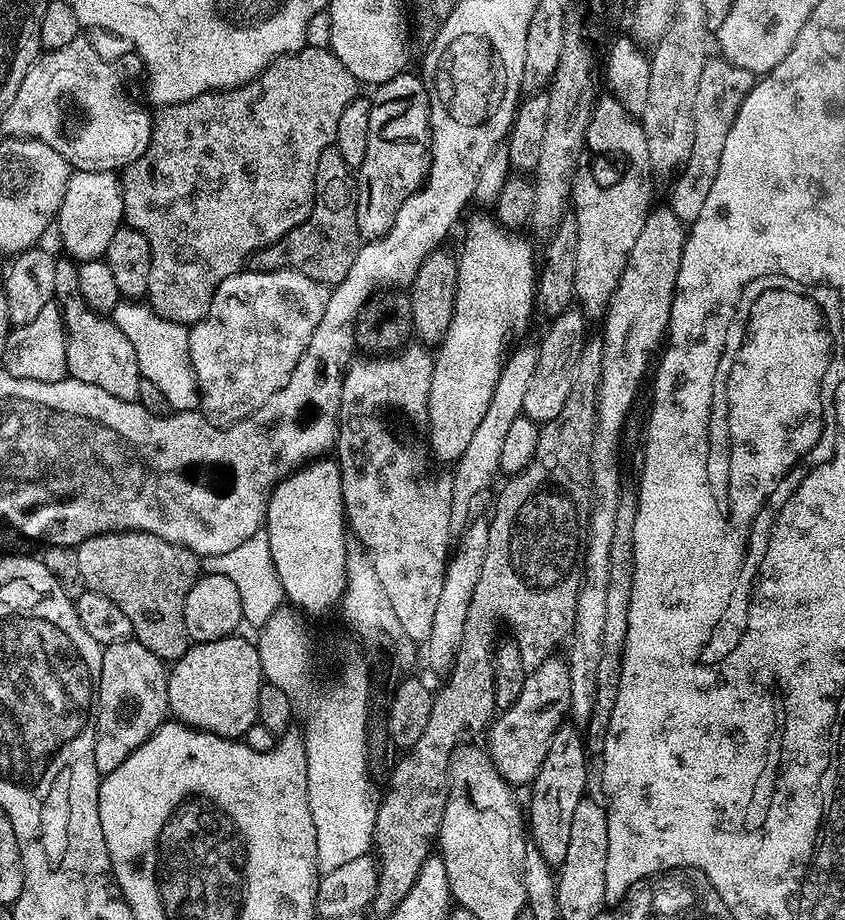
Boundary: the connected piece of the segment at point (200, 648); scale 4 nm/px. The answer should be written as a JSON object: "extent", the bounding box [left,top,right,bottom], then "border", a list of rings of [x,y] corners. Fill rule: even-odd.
{"extent":[168,634,264,741],"border":[[[220,634],[214,642],[193,643],[184,659],[175,661],[168,673],[168,711],[190,728],[239,741],[243,732],[258,722],[256,692],[263,683],[264,671],[262,662],[256,659],[255,643],[244,636]]]}

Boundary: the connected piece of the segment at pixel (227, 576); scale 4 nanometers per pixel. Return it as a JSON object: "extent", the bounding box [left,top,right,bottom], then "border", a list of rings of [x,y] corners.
{"extent":[202,531,286,630],"border":[[[267,531],[255,532],[242,546],[229,550],[226,554],[206,556],[202,560],[202,568],[205,573],[222,576],[225,581],[236,591],[240,599],[240,612],[248,624],[253,624],[253,629],[259,630],[268,621],[270,614],[285,601],[286,593],[280,584],[278,570],[274,566],[274,558],[270,554],[270,542]]]}

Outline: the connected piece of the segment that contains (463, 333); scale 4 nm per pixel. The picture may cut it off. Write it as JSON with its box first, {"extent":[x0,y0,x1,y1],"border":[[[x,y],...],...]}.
{"extent":[427,219,538,462],"border":[[[495,219],[476,220],[468,230],[464,250],[456,261],[456,297],[454,318],[450,318],[450,330],[438,345],[432,362],[430,398],[428,399],[427,447],[440,460],[454,462],[466,450],[474,430],[478,430],[482,417],[494,398],[494,386],[498,386],[500,372],[504,369],[506,351],[504,343],[512,331],[524,332],[528,328],[530,308],[534,306],[534,293],[538,277],[536,264],[532,262],[532,248],[523,240],[523,235],[513,234],[500,227]]]}

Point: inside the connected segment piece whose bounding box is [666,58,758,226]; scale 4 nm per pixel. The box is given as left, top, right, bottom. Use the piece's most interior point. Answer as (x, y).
(722, 87)

